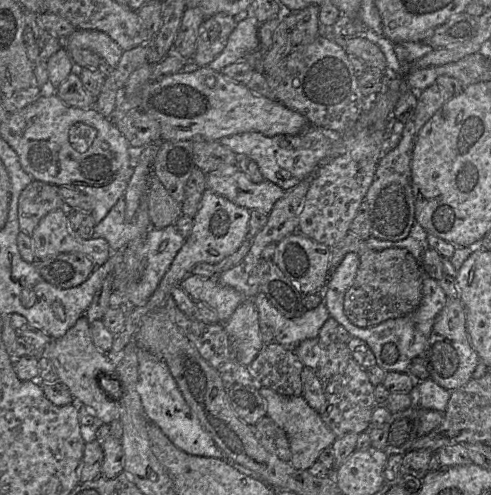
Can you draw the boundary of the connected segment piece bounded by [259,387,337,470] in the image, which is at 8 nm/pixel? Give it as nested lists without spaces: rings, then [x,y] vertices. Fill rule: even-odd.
[[[261,387],[259,392],[266,401],[267,416],[282,428],[288,437],[291,448],[290,463],[297,469],[308,470],[318,460],[320,453],[332,446],[336,435],[302,395],[285,396],[268,387]]]

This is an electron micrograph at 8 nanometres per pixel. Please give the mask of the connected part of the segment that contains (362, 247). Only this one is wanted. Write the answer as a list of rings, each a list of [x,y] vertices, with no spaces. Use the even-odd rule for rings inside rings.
[[[349,231],[330,251],[329,275],[347,253],[355,252],[359,256],[354,282],[344,296],[344,312],[352,324],[358,327],[376,326],[388,319],[405,316],[419,306],[422,299],[421,266],[406,249],[372,250],[367,247],[365,240]]]

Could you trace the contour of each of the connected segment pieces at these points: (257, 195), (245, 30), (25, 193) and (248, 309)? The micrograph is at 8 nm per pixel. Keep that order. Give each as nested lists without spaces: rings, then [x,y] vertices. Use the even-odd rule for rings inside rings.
[[[237,165],[222,166],[206,174],[206,189],[222,195],[232,202],[249,210],[259,209],[269,213],[285,193],[279,185],[264,179],[260,183],[253,182]]]
[[[237,17],[235,29],[230,34],[223,51],[208,65],[220,72],[224,67],[247,58],[247,55],[258,51],[258,29],[261,23],[254,17]]]
[[[34,180],[21,192],[18,200],[20,231],[32,235],[40,220],[48,213],[66,208],[59,186]]]
[[[246,298],[224,323],[235,348],[238,362],[249,366],[259,353],[263,341],[260,335],[260,319],[252,298]]]

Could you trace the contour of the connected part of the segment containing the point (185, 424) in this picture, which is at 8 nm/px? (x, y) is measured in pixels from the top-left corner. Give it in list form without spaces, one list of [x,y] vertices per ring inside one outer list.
[[[143,349],[138,350],[138,361],[139,376],[136,390],[141,397],[143,408],[148,418],[162,430],[176,447],[191,455],[222,459],[239,472],[259,479],[259,474],[231,459],[217,447],[210,434],[187,404],[164,361]]]

